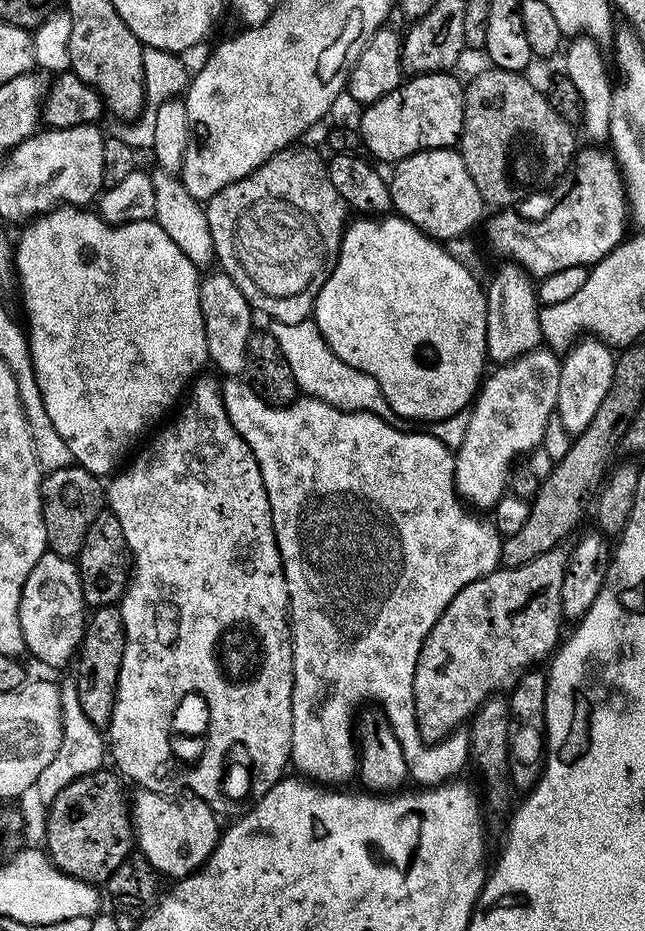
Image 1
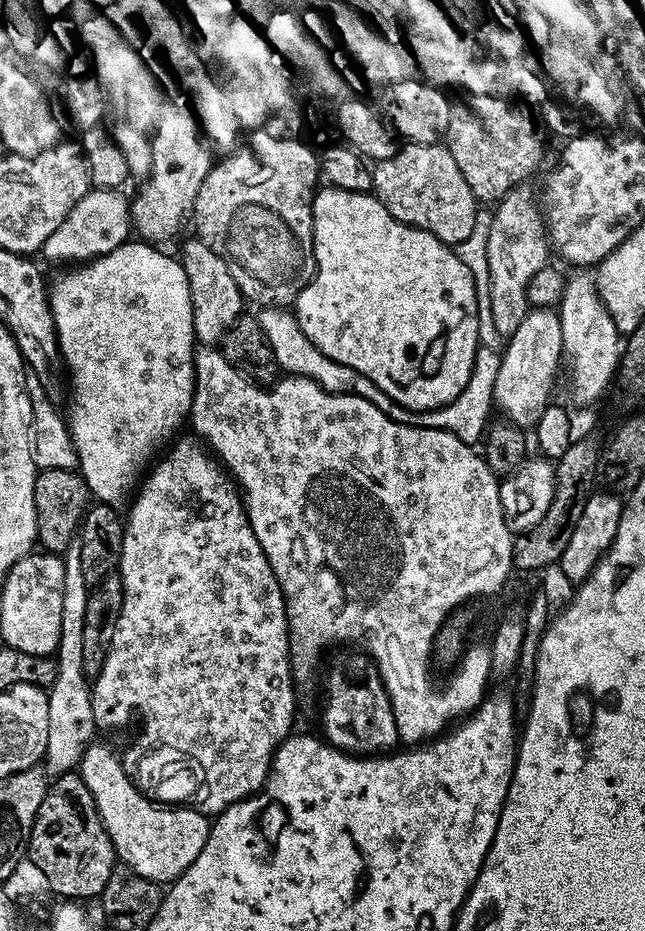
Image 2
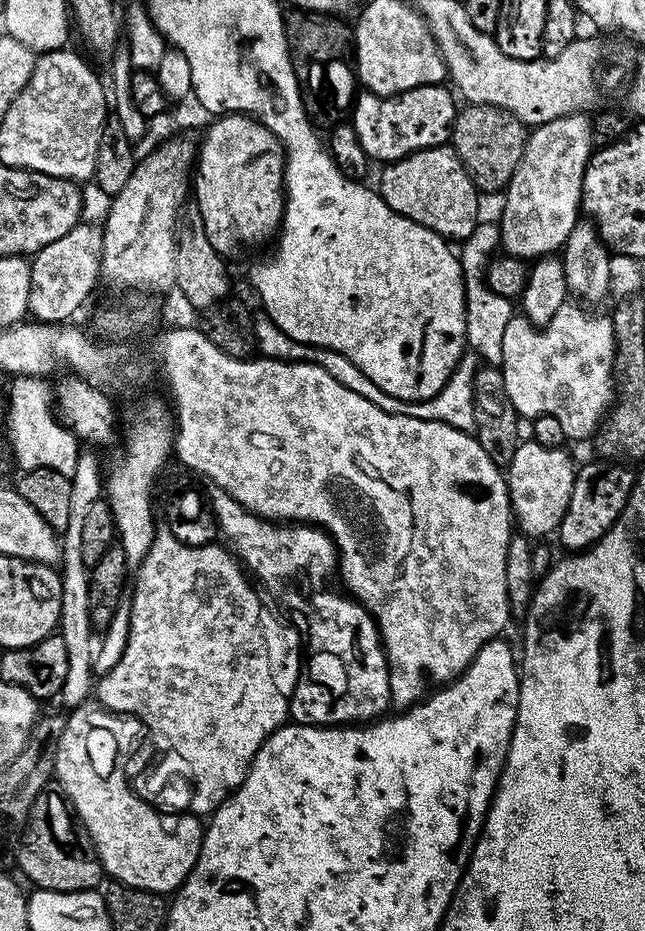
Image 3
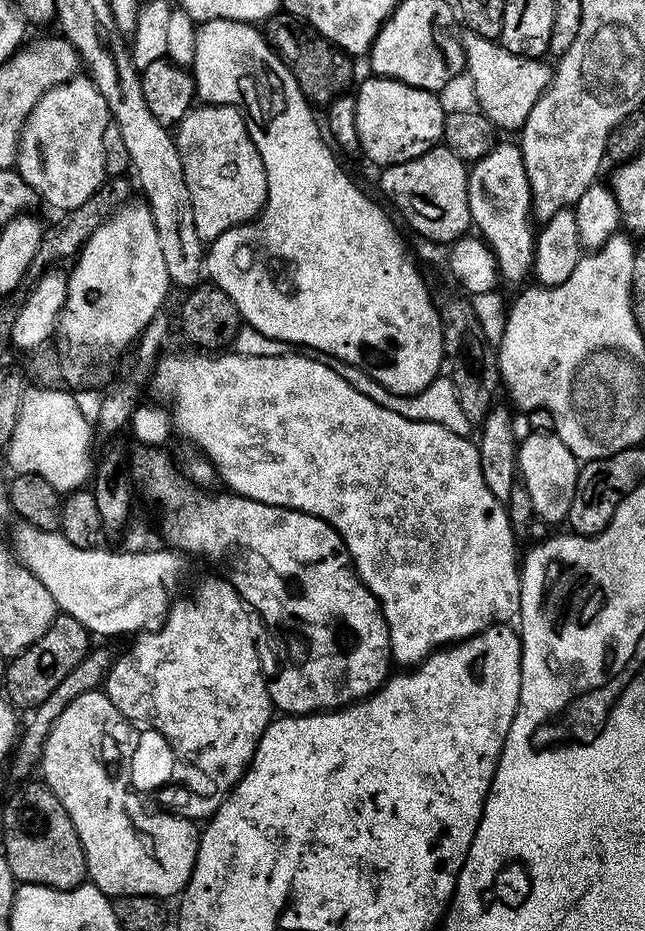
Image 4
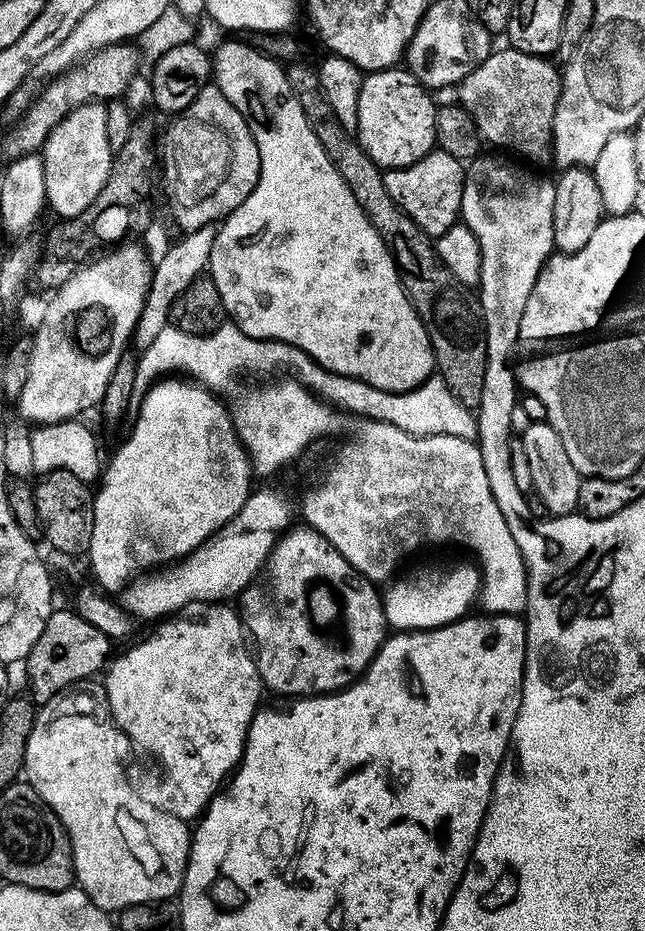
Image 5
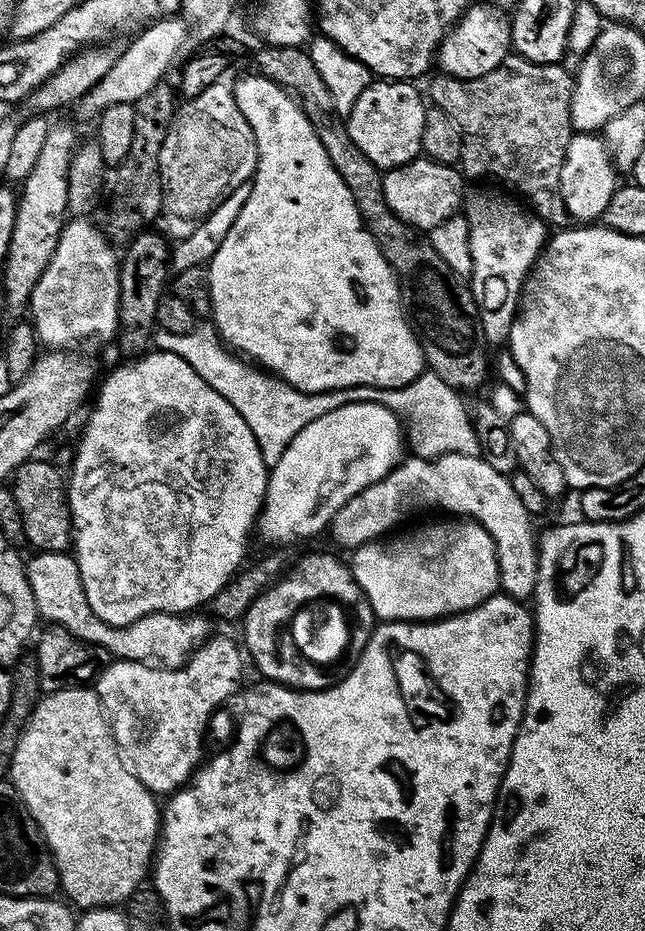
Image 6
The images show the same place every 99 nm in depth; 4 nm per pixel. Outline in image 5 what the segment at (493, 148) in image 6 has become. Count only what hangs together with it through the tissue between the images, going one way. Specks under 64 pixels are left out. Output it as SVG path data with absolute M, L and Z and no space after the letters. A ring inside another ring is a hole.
M504 46L501 52L489 51L488 57L479 61L472 72L460 81L458 103L467 112L485 145L493 144L496 148L521 152L528 160L540 160L546 156L552 142L552 118L560 97L561 77L558 68L548 63L552 62L543 56L531 56L511 46Z

